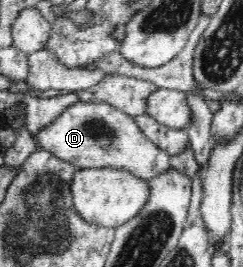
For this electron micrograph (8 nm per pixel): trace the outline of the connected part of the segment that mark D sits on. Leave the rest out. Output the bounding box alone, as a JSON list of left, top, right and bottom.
[35,100,171,181]

